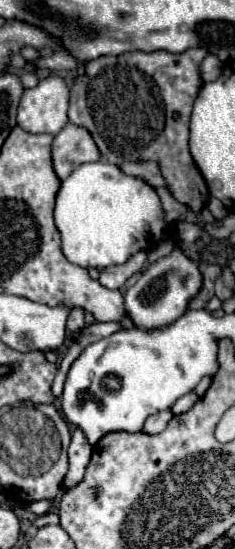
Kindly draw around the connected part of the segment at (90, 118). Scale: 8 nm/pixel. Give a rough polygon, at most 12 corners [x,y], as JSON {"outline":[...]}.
{"outline":[[205,49],[93,59],[69,121],[109,163],[157,161],[197,213]]}

